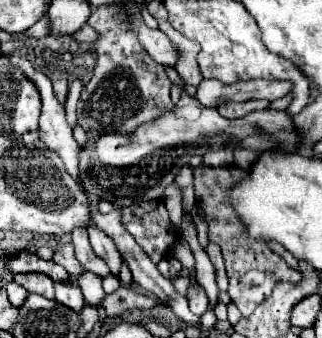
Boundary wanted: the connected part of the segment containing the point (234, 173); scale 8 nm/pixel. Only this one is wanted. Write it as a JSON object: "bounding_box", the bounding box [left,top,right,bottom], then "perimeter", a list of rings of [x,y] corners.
{"bounding_box":[193,165,303,317],"perimeter":[[[199,165],[193,169],[195,175],[195,199],[201,203],[203,219],[209,225],[209,241],[217,243],[223,251],[227,275],[229,275],[229,295],[231,301],[237,305],[237,309],[243,313],[243,317],[251,315],[259,303],[263,303],[277,283],[293,283],[297,285],[303,281],[303,275],[295,269],[291,269],[283,257],[273,253],[263,241],[255,241],[247,235],[241,221],[235,217],[229,201],[227,201],[227,189],[239,181],[245,173],[237,165],[231,165],[231,179],[229,179],[229,167],[207,167]]]}

